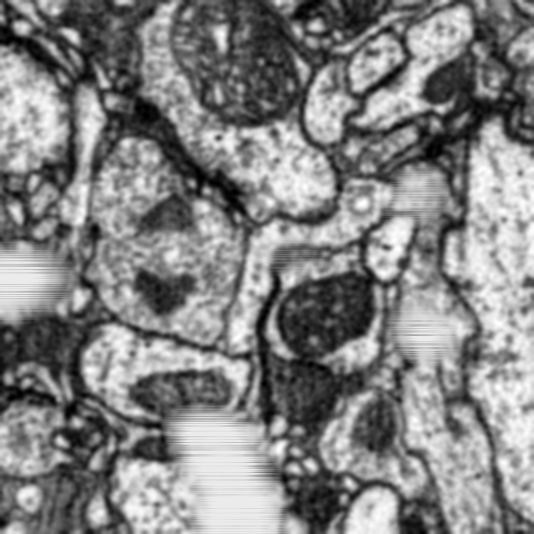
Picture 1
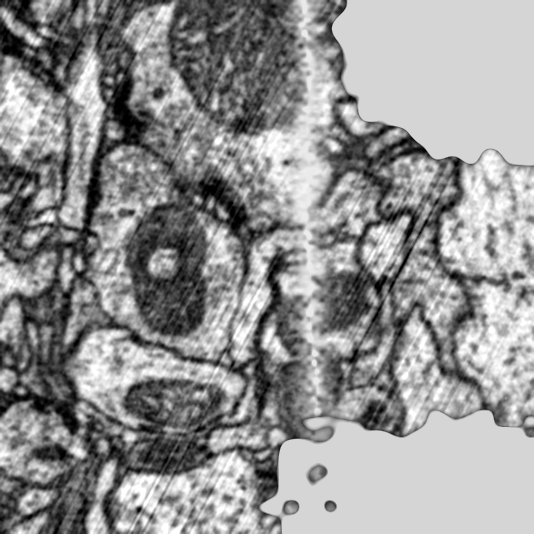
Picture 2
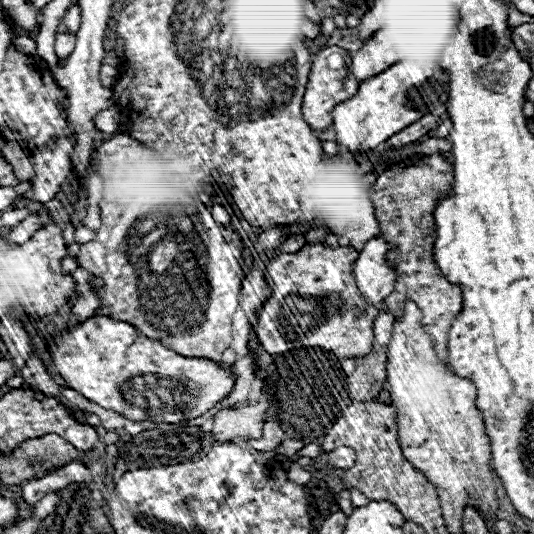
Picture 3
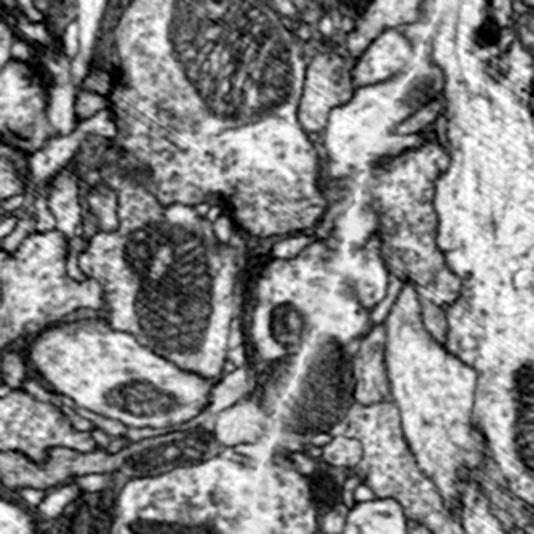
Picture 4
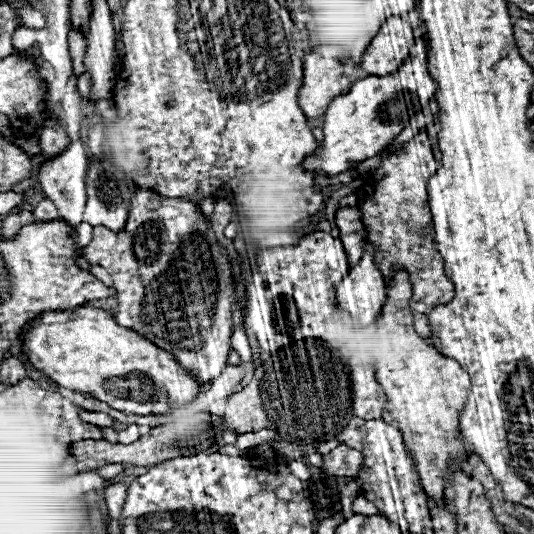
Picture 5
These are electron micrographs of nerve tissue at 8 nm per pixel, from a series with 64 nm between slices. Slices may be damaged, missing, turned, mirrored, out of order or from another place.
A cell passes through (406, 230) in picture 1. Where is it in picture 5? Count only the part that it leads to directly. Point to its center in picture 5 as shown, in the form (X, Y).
(362, 295)

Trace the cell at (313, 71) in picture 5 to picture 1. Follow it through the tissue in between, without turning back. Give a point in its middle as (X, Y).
(328, 101)

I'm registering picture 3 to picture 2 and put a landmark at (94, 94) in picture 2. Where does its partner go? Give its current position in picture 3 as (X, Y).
(94, 86)

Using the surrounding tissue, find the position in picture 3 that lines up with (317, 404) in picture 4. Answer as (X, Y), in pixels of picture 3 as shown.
(314, 412)

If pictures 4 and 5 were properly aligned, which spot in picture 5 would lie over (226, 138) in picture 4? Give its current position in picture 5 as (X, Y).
(229, 130)

